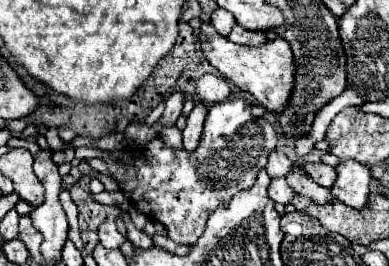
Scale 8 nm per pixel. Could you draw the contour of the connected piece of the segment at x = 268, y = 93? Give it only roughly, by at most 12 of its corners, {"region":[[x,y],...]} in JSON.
{"region":[[201,24],[205,58],[227,80],[281,112],[293,88],[283,38],[241,46]]}

